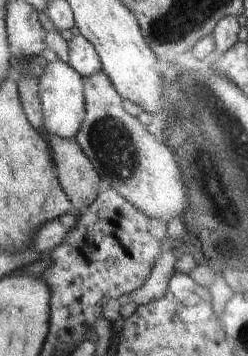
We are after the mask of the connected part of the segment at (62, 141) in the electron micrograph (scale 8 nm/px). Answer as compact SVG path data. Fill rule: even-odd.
M50 134L55 163L59 166L60 180L70 194L77 212L84 212L100 196L102 174L94 166L76 137L63 137Z

